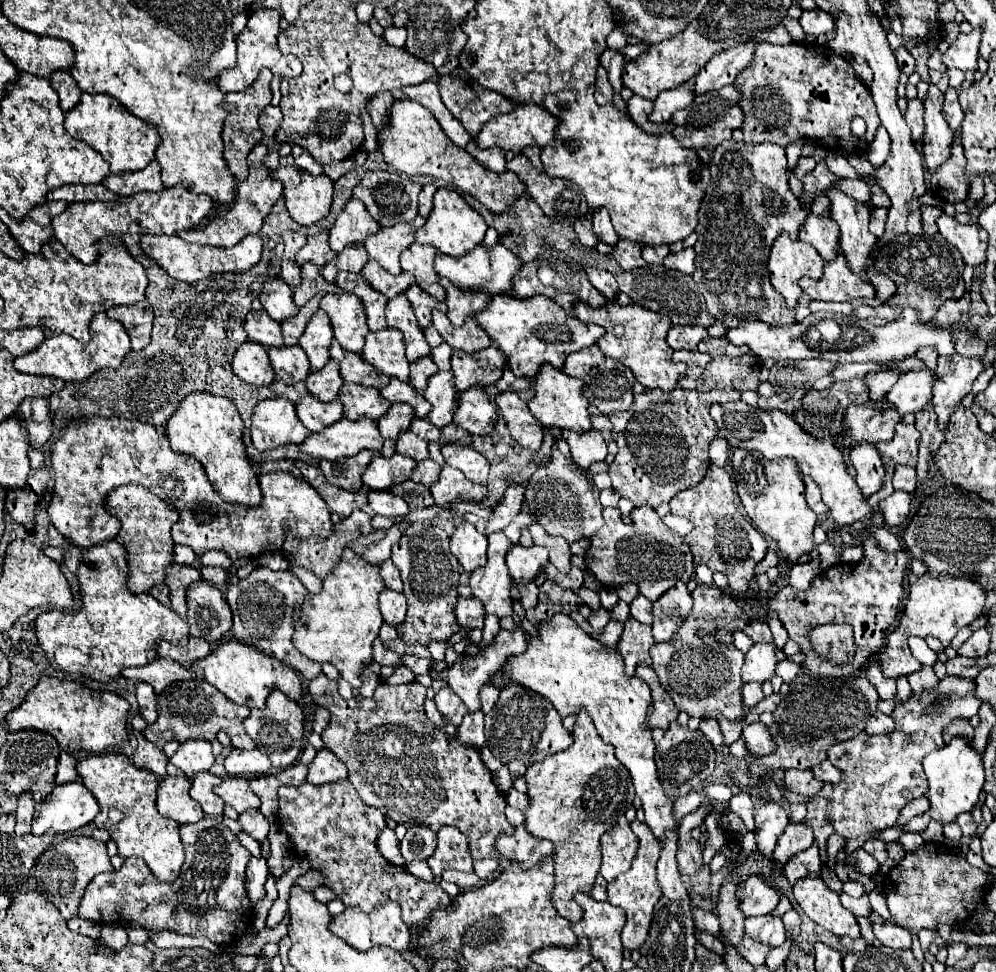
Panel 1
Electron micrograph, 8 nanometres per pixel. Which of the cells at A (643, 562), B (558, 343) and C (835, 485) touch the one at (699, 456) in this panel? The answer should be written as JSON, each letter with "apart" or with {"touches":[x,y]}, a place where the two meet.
{"A":{"touches":[647,505]},"B":"apart","C":{"touches":[713,420]}}

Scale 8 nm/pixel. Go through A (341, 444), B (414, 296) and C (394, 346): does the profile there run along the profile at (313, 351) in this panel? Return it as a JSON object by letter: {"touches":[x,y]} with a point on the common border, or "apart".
{"A":"apart","B":"apart","C":"apart"}

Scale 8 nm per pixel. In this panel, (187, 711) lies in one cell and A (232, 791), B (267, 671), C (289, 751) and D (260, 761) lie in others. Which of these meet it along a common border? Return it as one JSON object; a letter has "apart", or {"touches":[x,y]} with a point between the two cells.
{"A":"apart","B":{"touches":[223,694]},"C":{"touches":[245,730]},"D":{"touches":[244,748]}}

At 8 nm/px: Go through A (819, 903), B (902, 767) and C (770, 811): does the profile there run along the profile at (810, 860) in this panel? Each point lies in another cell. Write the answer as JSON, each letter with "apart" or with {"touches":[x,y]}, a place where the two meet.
{"A":{"touches":[806,875]},"B":{"touches":[819,851]},"C":"apart"}

